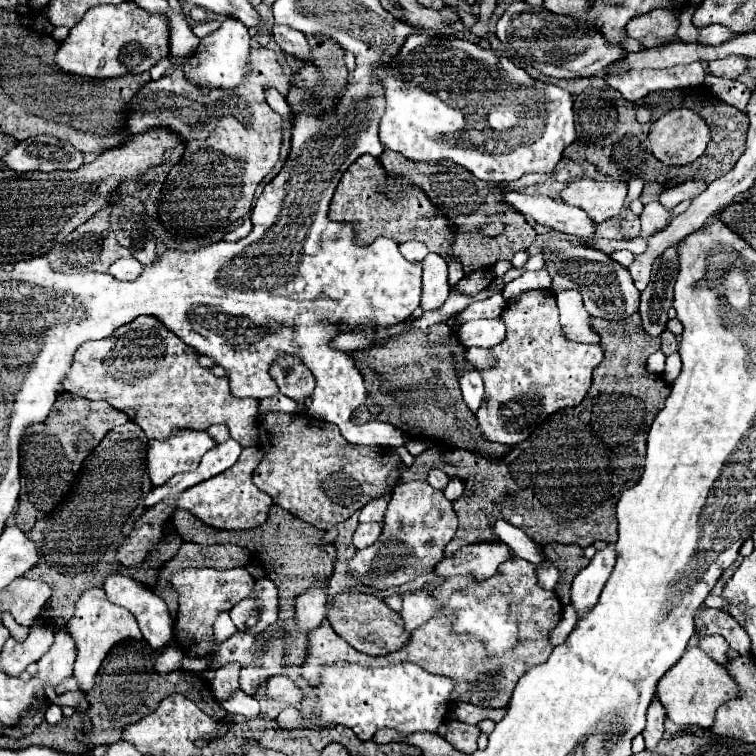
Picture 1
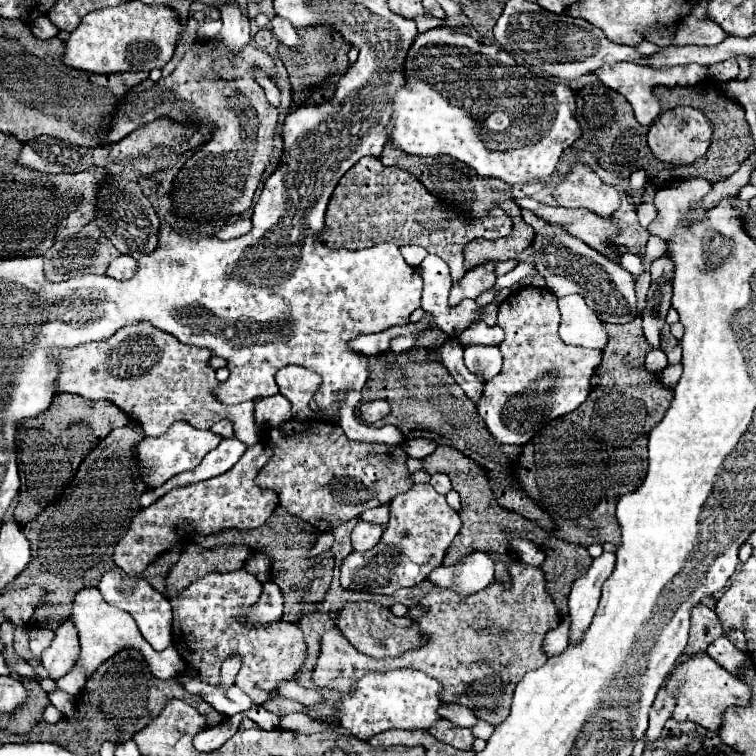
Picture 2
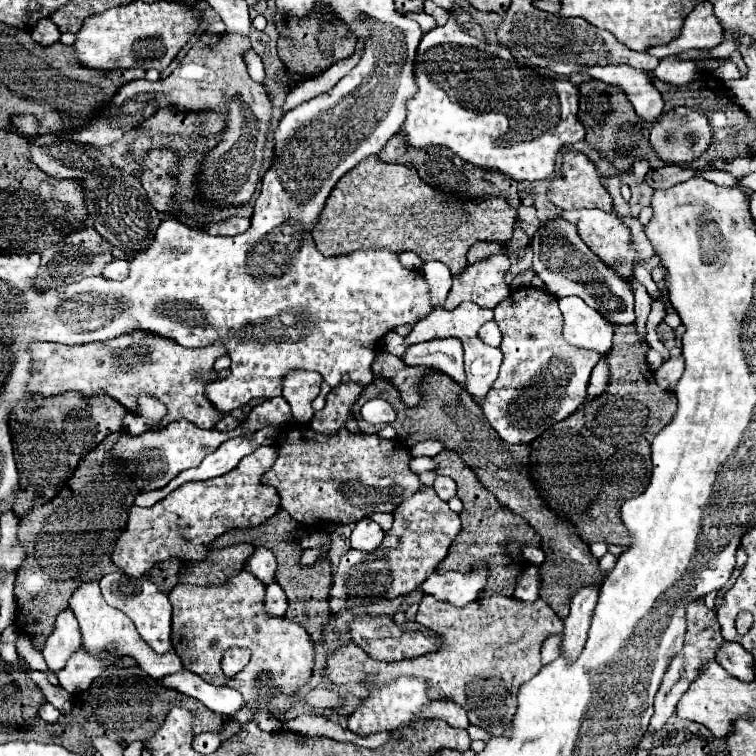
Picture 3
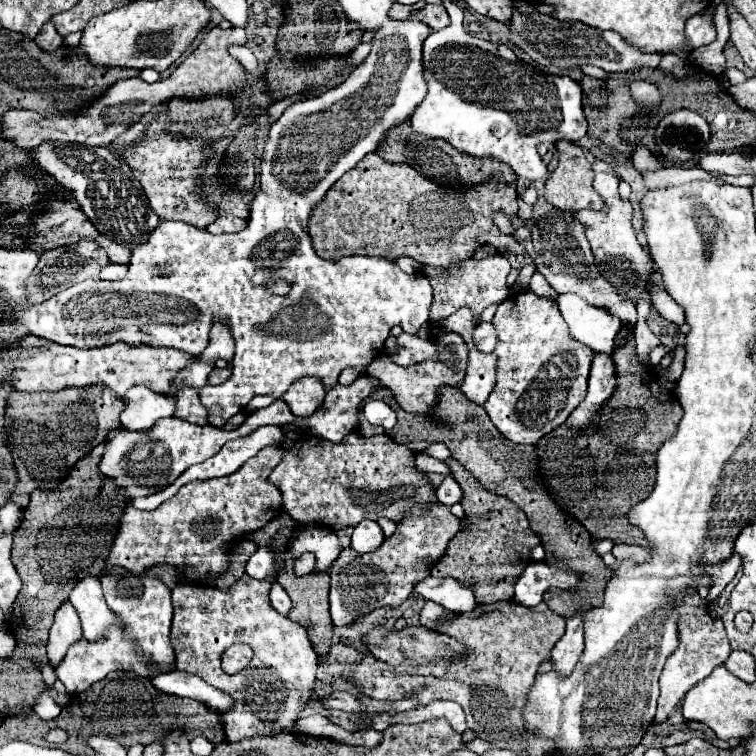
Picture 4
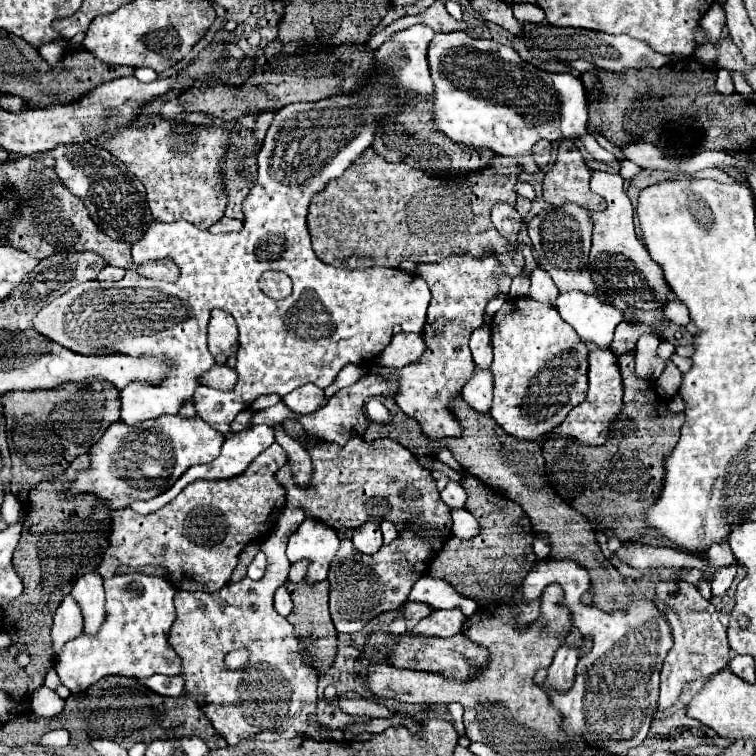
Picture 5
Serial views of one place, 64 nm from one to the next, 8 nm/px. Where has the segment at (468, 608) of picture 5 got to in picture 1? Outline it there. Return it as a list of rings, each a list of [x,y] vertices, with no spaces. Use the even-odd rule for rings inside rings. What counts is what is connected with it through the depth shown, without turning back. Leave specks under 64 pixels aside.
[[[484,542],[484,544],[470,544],[458,550],[456,556],[444,558],[434,570],[440,578],[450,576],[470,576],[476,582],[482,582],[496,574],[498,564],[508,560],[512,550],[502,542]]]

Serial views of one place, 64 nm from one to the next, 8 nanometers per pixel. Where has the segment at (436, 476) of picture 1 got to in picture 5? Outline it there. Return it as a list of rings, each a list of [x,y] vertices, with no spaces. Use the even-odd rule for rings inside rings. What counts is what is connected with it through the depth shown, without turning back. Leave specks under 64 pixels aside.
[[[450,482],[442,492],[440,492],[442,500],[450,506],[450,508],[464,508],[466,506],[466,490],[456,484],[456,482]]]

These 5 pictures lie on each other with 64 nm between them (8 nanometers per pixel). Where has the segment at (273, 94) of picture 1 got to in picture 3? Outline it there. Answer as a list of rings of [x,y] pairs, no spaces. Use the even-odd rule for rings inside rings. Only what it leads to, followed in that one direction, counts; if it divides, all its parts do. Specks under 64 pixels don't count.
[[[252,50],[244,52],[242,56],[244,56],[244,62],[246,62],[246,66],[248,66],[248,72],[250,72],[252,80],[262,82],[262,78],[264,78],[264,66],[262,66],[260,56],[258,56],[256,52],[252,52]]]

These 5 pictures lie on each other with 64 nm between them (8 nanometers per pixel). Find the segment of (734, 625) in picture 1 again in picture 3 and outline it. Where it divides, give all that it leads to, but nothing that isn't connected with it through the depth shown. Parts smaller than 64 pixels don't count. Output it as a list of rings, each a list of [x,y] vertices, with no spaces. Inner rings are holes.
[[[694,600],[690,604],[686,604],[686,636],[684,636],[684,646],[682,650],[670,660],[666,674],[662,678],[656,702],[654,702],[654,716],[650,720],[650,732],[658,732],[666,720],[670,716],[674,716],[676,712],[676,704],[682,698],[682,694],[688,690],[690,682],[694,682],[694,678],[698,678],[698,672],[706,668],[706,664],[710,660],[716,658],[716,652],[722,648],[724,638],[720,634],[720,624],[716,620],[716,612],[710,610],[704,600]]]

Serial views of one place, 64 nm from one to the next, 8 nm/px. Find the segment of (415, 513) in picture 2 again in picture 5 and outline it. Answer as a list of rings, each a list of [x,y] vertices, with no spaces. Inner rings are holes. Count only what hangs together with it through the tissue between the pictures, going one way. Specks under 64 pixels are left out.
[[[408,526],[398,538],[382,546],[376,554],[366,556],[358,552],[350,538],[346,538],[342,532],[336,532],[340,538],[340,548],[330,564],[328,570],[328,582],[330,582],[330,614],[334,620],[334,626],[338,634],[354,634],[364,630],[364,626],[374,620],[376,616],[398,610],[406,598],[414,582],[426,572],[434,550],[438,550],[444,542],[444,538],[438,538],[436,544],[426,542],[424,534],[414,534]]]

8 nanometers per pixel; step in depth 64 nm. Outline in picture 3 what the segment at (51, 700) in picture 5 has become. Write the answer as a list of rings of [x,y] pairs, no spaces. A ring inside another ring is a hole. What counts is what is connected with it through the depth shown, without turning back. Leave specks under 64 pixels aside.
[[[46,702],[46,704],[42,704],[42,706],[40,706],[38,716],[40,716],[42,720],[46,720],[46,722],[56,722],[56,720],[58,720],[58,716],[60,716],[60,712],[58,712],[50,702]]]

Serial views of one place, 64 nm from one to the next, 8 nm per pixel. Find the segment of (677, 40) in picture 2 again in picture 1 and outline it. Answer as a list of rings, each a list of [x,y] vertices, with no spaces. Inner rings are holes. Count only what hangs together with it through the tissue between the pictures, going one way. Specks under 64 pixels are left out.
[[[712,24],[712,26],[708,26],[708,28],[704,28],[704,30],[698,32],[698,44],[718,46],[718,44],[730,40],[732,36],[736,36],[736,34],[730,34],[728,28],[722,28],[720,24]]]

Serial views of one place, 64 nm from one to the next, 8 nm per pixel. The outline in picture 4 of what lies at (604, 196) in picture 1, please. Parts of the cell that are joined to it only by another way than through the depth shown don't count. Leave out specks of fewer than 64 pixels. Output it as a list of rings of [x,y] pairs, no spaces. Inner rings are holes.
[[[568,140],[556,142],[556,148],[558,148],[558,154],[560,154],[560,160],[558,160],[556,170],[550,172],[548,178],[546,178],[546,194],[544,194],[544,198],[552,206],[562,208],[562,210],[582,210],[582,208],[600,210],[604,206],[604,200],[592,188],[594,172],[590,168],[590,164],[588,164],[582,148],[578,144],[574,144],[574,142],[568,142]]]

